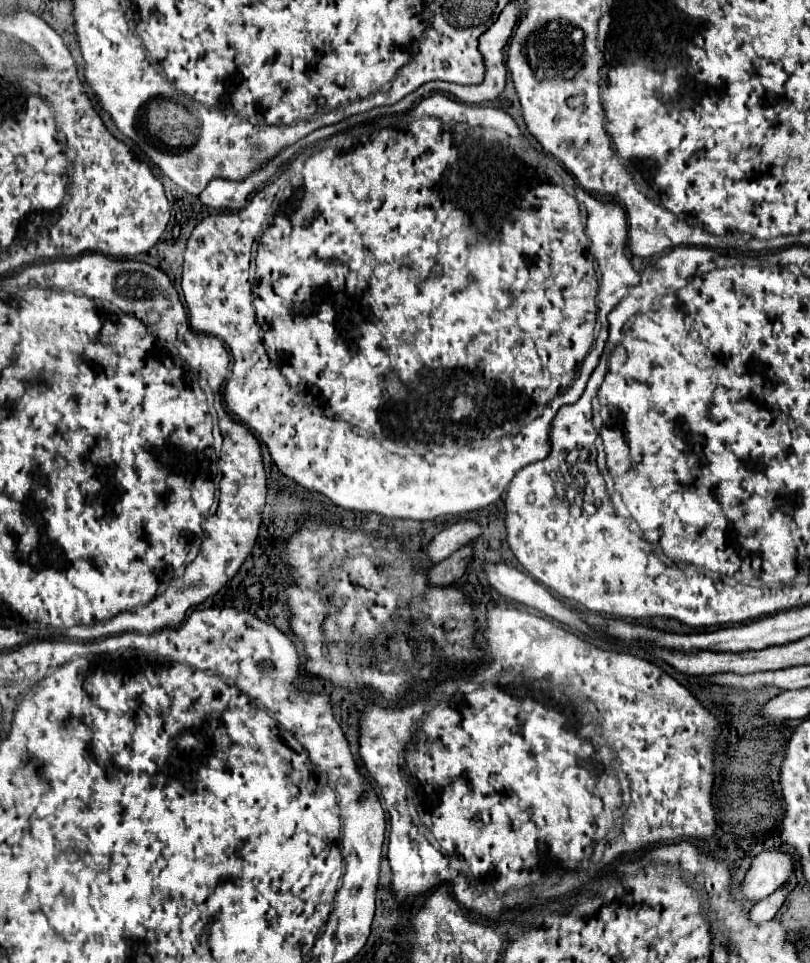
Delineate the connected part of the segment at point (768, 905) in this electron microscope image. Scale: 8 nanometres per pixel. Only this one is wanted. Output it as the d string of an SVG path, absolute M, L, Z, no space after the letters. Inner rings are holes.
M784 889L774 891L770 897L766 897L766 899L758 901L758 903L756 903L756 905L750 909L748 919L750 919L752 923L764 923L764 921L772 919L772 917L776 915L776 911L780 909L780 905L784 903L784 899L786 899Z

